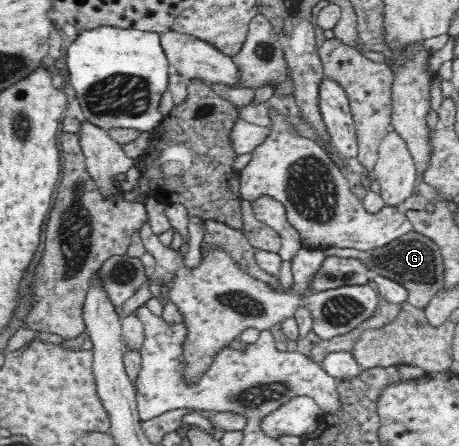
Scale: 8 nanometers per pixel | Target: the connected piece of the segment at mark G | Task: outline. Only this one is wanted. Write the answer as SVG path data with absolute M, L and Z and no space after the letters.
M415 231L402 235L389 246L377 248L373 251L359 251L358 249L343 249L339 257L355 257L365 263L373 275L379 274L405 286L408 291L408 303L417 309L424 309L431 303L431 299L442 290L443 258L437 244L431 239Z

